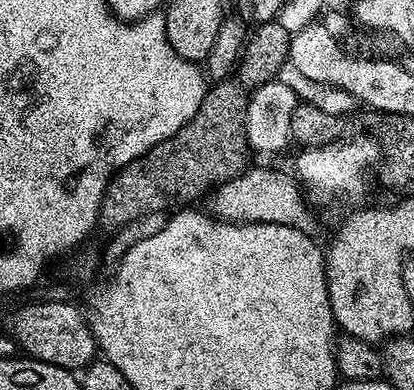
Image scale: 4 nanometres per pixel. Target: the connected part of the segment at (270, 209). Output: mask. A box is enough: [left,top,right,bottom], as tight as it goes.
[208,166,315,234]

